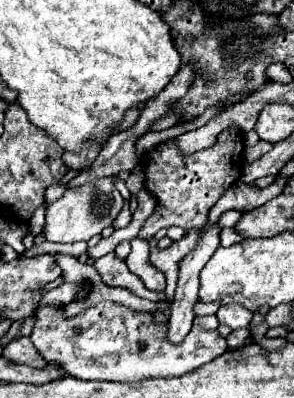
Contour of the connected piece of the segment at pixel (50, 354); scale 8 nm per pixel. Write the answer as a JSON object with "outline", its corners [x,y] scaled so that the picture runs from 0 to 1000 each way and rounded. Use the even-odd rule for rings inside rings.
{"outline":[[[340,759],[252,799],[224,799],[204,769],[136,774],[102,854],[156,910],[211,920],[231,945],[361,960],[476,960],[503,950],[619,945],[741,899],[776,874],[741,829],[701,834],[673,819],[646,829],[619,869],[585,869],[565,854],[565,824],[524,814],[510,784],[449,784],[388,759]]]}

